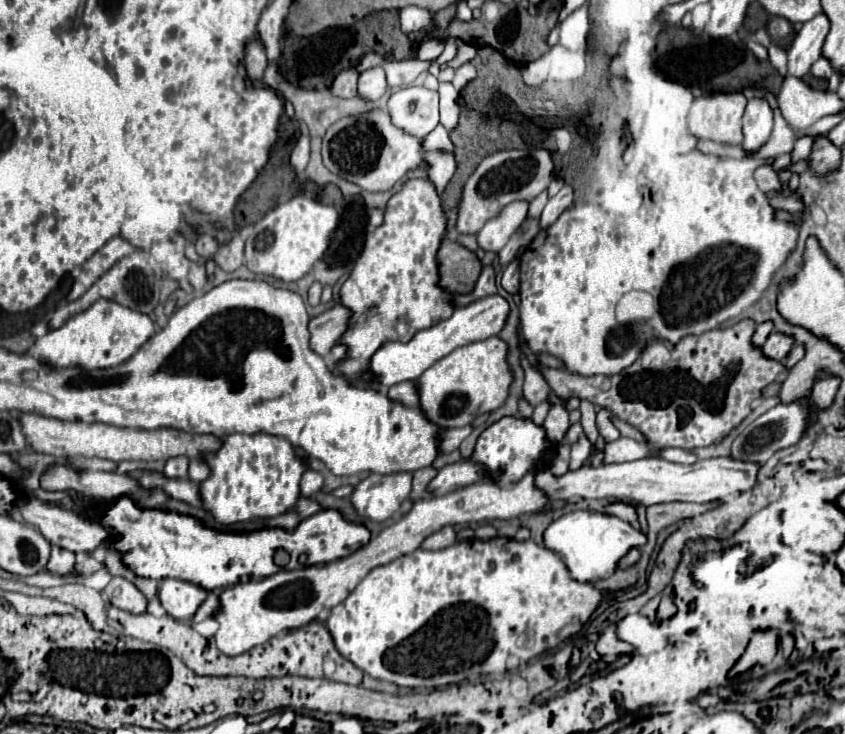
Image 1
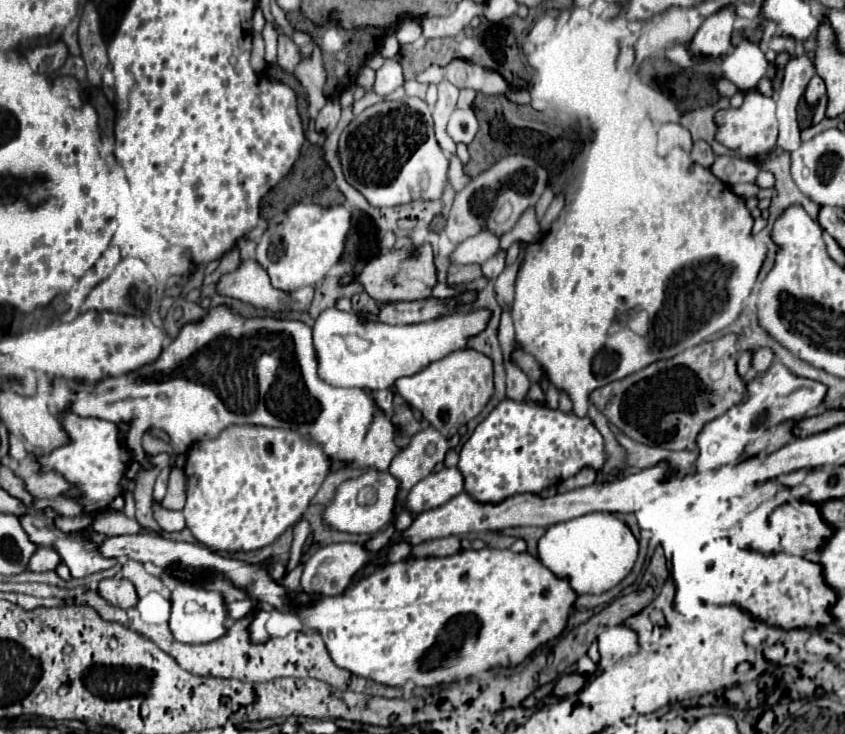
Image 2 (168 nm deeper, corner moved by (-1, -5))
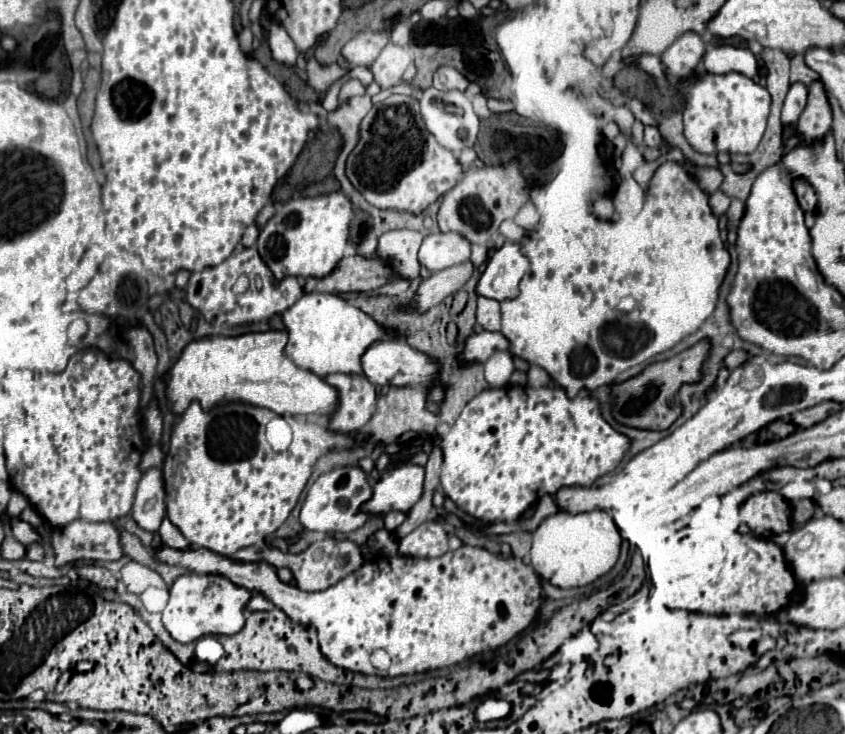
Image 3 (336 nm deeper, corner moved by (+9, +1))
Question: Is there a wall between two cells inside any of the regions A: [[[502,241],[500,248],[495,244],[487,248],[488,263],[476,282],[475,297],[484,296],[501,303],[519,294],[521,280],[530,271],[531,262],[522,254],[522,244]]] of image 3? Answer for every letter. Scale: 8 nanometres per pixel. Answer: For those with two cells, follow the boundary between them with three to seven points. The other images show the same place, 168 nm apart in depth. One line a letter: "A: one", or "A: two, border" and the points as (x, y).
A: one

